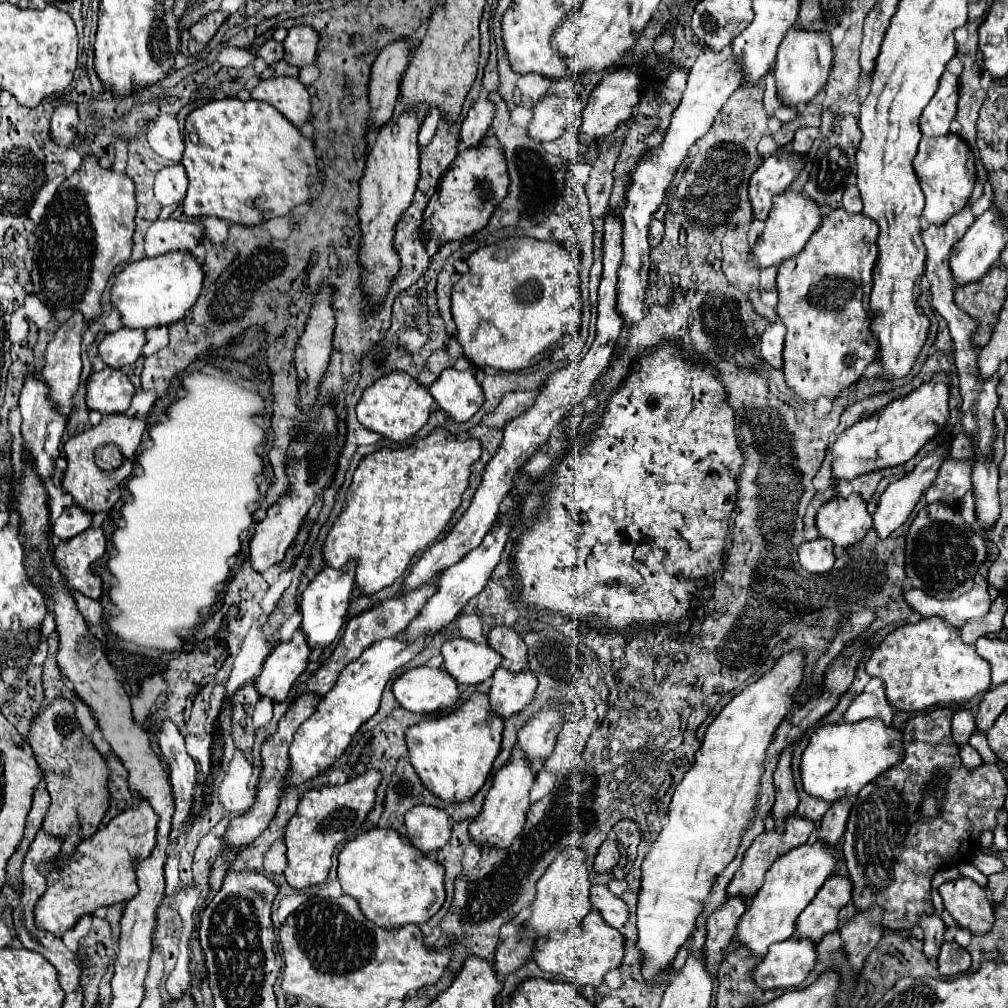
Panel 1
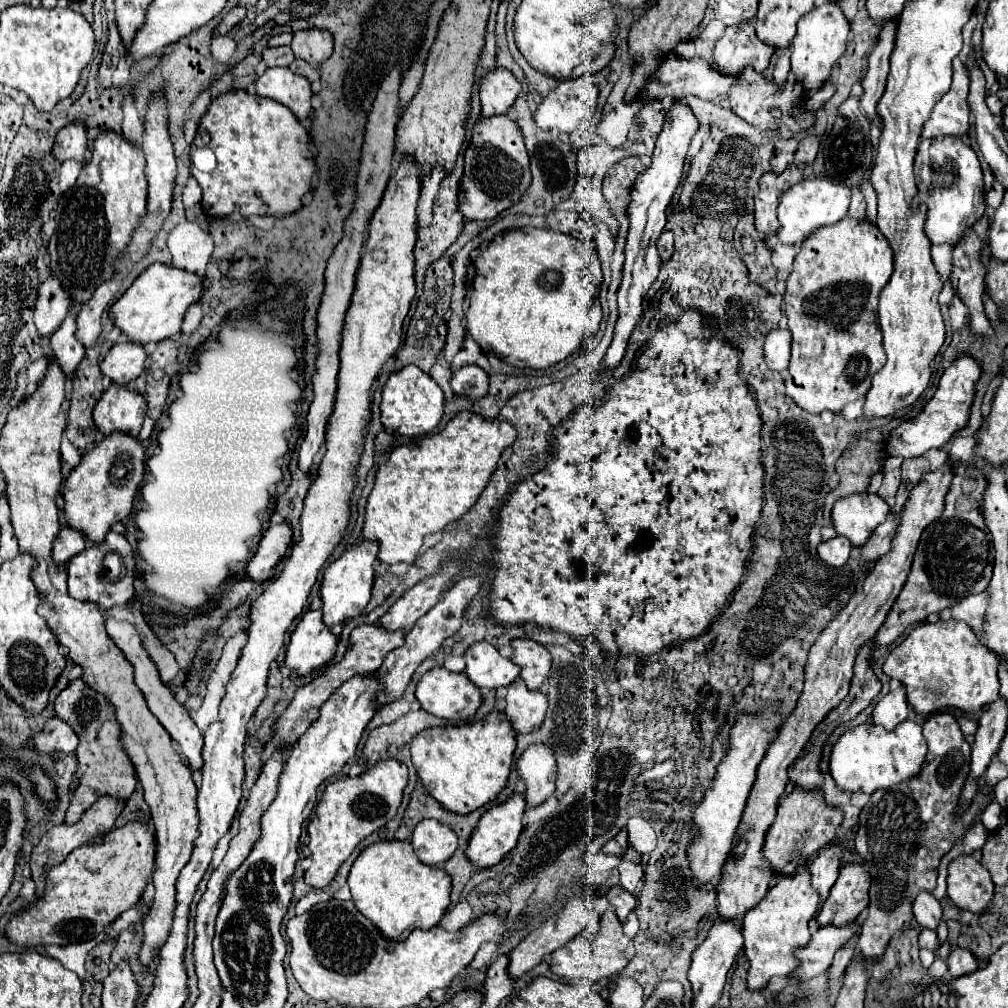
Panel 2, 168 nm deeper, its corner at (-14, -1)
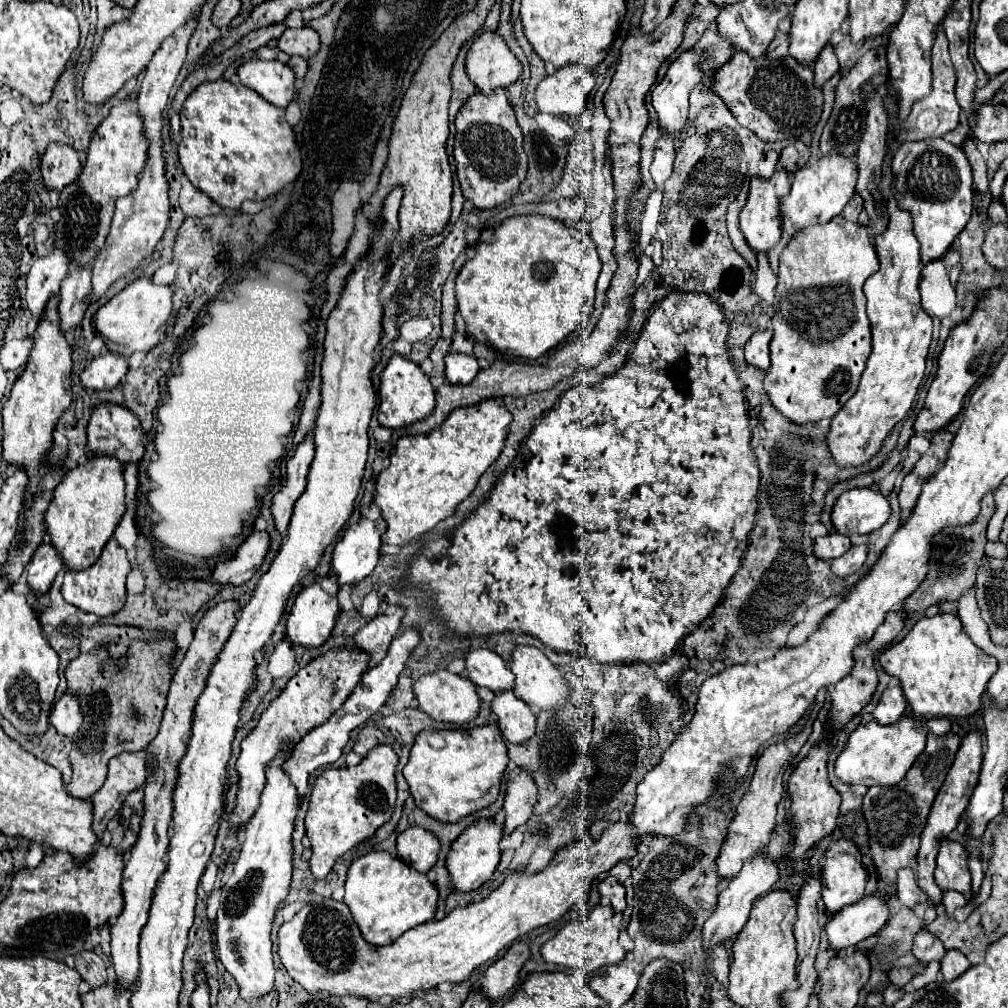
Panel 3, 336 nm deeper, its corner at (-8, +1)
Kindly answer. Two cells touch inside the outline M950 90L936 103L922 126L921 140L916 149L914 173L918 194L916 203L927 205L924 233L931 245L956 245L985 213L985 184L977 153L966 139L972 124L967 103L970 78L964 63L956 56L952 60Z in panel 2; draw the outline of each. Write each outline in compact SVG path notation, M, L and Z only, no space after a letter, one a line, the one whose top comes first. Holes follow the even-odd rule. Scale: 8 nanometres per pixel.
M956 56L952 60L950 90L936 103L922 126L921 140L940 136L968 137L972 124L967 103L970 78L964 63Z
M940 136L919 140L914 159L918 194L916 203L927 205L924 233L931 245L956 245L985 213L983 171L966 137Z

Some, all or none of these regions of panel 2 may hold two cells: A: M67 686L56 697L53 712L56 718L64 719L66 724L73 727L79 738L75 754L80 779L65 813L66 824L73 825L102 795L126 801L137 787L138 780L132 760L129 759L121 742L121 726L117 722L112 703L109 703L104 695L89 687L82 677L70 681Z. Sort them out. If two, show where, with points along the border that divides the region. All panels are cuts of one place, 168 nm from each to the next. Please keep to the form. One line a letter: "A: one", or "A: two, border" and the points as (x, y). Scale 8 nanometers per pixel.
A: one

